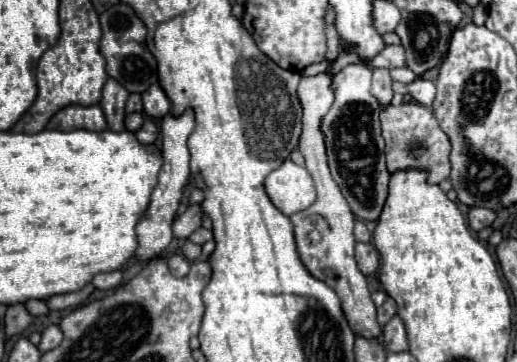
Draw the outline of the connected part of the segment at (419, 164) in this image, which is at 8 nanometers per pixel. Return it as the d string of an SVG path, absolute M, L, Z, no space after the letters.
M403 103L399 107L387 105L381 109L381 135L385 139L385 155L387 155L387 169L389 173L417 169L427 171L427 181L437 185L449 177L449 153L451 145L443 129L439 127L431 107L419 103Z

